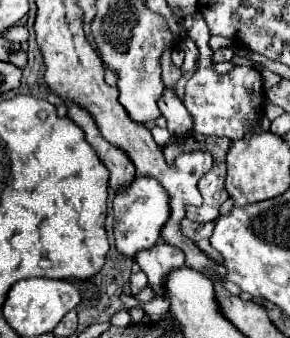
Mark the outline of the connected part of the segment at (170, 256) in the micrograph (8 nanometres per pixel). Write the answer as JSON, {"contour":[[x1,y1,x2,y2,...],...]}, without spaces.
{"contour":[[159,242,151,250,141,250,135,256,135,262,147,274,149,286,155,288,157,296,163,296,165,294,163,292,163,280,165,280,165,276,171,270,181,268,185,264,185,256,183,256,183,252,177,246,171,246,167,242]]}

